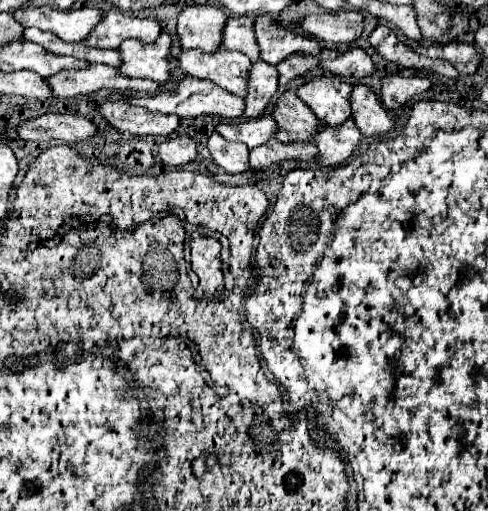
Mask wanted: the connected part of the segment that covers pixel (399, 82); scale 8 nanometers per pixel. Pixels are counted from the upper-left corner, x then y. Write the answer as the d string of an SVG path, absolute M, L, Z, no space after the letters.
M386 73L382 77L382 103L386 109L398 111L406 101L424 93L430 87L430 81L424 77L402 77L398 73Z

